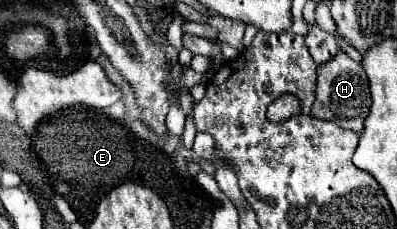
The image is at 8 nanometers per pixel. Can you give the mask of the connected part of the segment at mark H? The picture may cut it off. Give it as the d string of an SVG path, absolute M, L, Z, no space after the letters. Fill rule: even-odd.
M339 51L331 61L317 67L317 99L311 109L315 117L335 121L345 129L361 133L369 107L371 107L371 95L365 69L359 63L355 63L345 51Z

